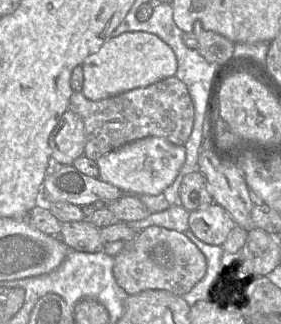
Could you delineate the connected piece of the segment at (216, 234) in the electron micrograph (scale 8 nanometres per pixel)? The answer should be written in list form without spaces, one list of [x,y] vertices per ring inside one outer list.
[[[217,203],[190,211],[189,229],[209,245],[222,246],[236,223],[230,214]]]

